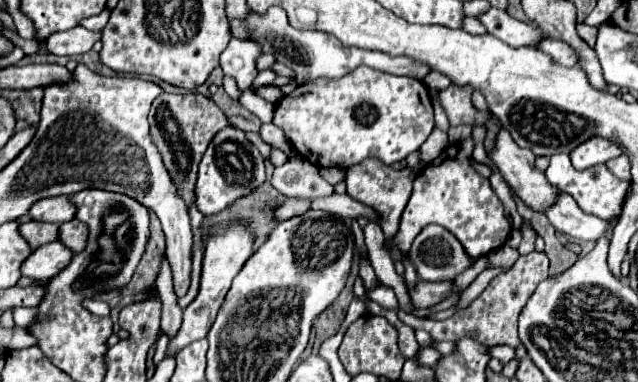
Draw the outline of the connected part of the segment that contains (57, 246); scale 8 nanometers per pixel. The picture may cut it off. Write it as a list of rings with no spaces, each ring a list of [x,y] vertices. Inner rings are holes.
[[[62,241],[46,243],[22,263],[22,273],[34,281],[50,281],[50,277],[58,275],[62,269],[66,269],[66,265],[70,265],[72,257],[74,253]]]

